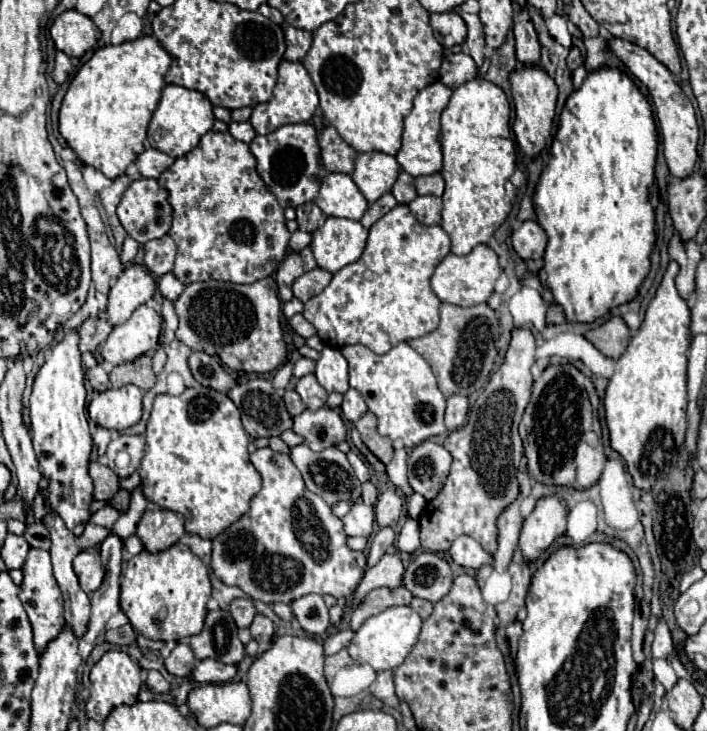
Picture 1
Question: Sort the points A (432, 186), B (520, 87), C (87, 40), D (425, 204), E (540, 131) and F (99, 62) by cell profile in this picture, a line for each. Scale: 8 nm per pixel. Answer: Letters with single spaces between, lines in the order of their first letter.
A
B E
C
D
F

